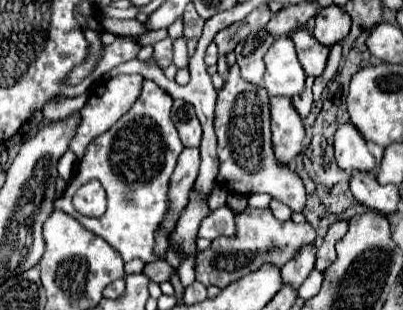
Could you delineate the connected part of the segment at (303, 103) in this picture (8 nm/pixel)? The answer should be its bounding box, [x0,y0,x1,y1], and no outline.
[293,78,315,118]

